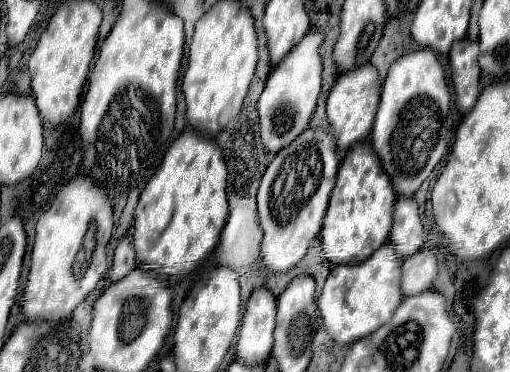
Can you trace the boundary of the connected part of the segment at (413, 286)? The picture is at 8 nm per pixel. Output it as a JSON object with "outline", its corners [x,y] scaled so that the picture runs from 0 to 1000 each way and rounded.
{"outline":[[[825,669],[790,702],[786,782],[790,793],[822,793],[845,777],[857,745],[857,691],[841,669]]]}

